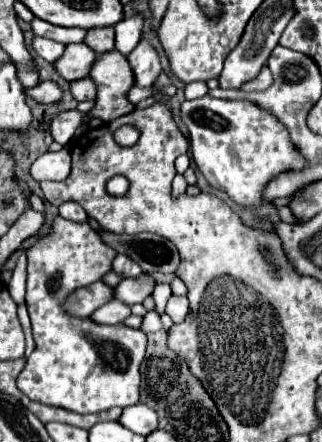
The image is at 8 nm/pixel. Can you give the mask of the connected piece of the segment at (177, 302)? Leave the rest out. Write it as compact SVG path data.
M171 295L169 303L167 303L165 313L173 319L173 323L181 323L181 321L185 319L187 311L189 311L189 301L187 301L187 297L177 297L177 295Z

